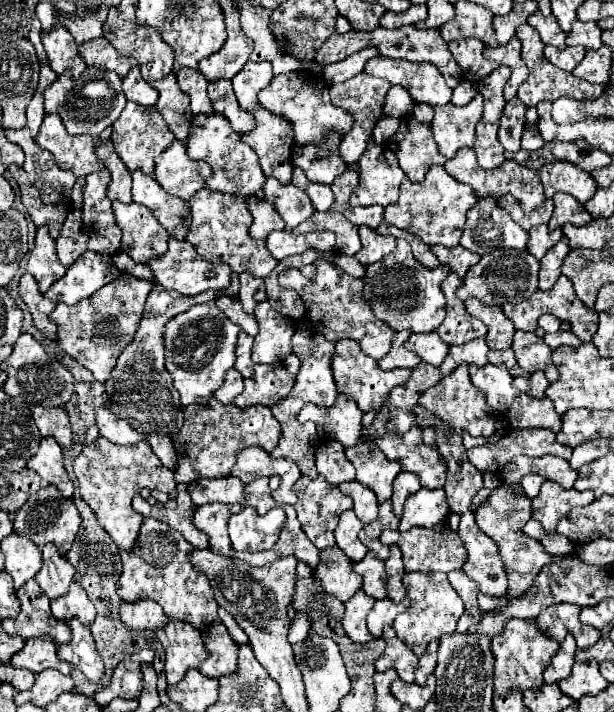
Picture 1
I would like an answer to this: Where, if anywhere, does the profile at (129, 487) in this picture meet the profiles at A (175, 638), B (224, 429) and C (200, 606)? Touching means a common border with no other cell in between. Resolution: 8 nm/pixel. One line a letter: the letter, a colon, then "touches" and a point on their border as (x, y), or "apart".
A: apart
B: touches (174, 477)
C: touches (135, 538)

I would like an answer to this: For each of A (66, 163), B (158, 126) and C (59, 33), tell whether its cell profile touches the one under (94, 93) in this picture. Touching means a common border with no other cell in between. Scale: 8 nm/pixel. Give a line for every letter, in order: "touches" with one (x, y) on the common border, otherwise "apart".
A: touches (66, 128)
B: touches (120, 114)
C: touches (72, 74)

